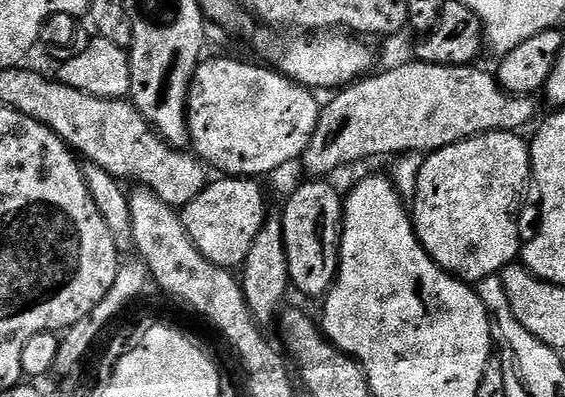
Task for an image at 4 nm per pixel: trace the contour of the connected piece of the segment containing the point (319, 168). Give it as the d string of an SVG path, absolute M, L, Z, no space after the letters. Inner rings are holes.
M411 60L411 62L404 63L403 66L394 66L391 70L384 71L383 74L374 72L365 78L351 82L349 86L341 87L341 89L331 97L335 98L332 99L327 106L325 103L325 105L321 107L316 130L312 132L312 140L308 140L308 148L302 153L300 166L303 166L303 168L310 173L307 175L322 180L330 176L326 174L336 173L341 166L350 166L353 162L362 162L365 158L378 158L381 154L394 154L393 156L425 156L427 154L433 154L435 150L439 150L440 148L448 148L457 142L475 138L477 134L525 131L525 126L533 120L534 113L538 110L537 104L534 103L535 99L520 94L509 94L509 92L499 84L497 77L495 77L491 71L489 74L486 70L477 70L478 68L479 67L474 64L468 66L441 66L440 64L428 64L427 62Z

